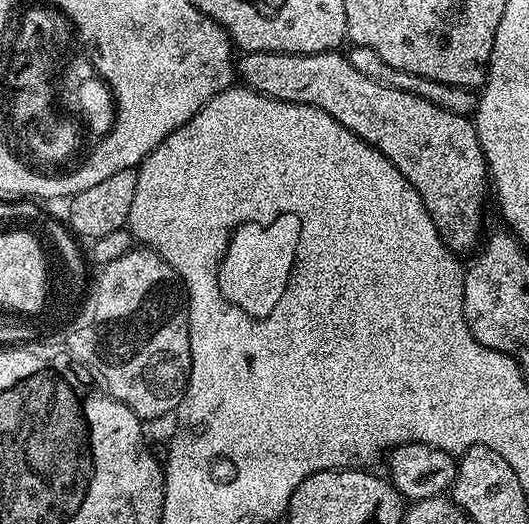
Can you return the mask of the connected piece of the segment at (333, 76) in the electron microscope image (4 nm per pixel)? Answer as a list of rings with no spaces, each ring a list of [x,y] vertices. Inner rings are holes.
[[[259,52],[246,53],[242,58],[245,59],[239,62],[239,78],[249,89],[275,100],[302,102],[319,108],[387,156],[387,160],[403,172],[411,188],[419,192],[427,216],[431,216],[439,236],[450,250],[462,252],[478,245],[482,237],[485,190],[487,194],[487,167],[476,125],[470,119],[468,122],[463,115],[444,110],[409,90],[396,90],[368,78],[341,52]]]

